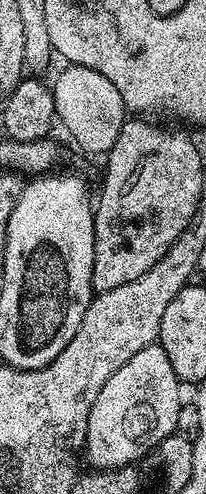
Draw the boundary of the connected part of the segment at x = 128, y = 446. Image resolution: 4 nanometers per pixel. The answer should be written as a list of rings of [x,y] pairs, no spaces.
[[[146,347],[137,357],[125,361],[125,365],[101,385],[101,393],[97,393],[97,401],[93,401],[85,448],[85,459],[87,455],[90,466],[108,471],[138,464],[138,459],[146,455],[148,458],[161,440],[176,434],[177,413],[181,406],[179,390],[179,378],[173,373],[173,365],[169,365],[163,347]]]

